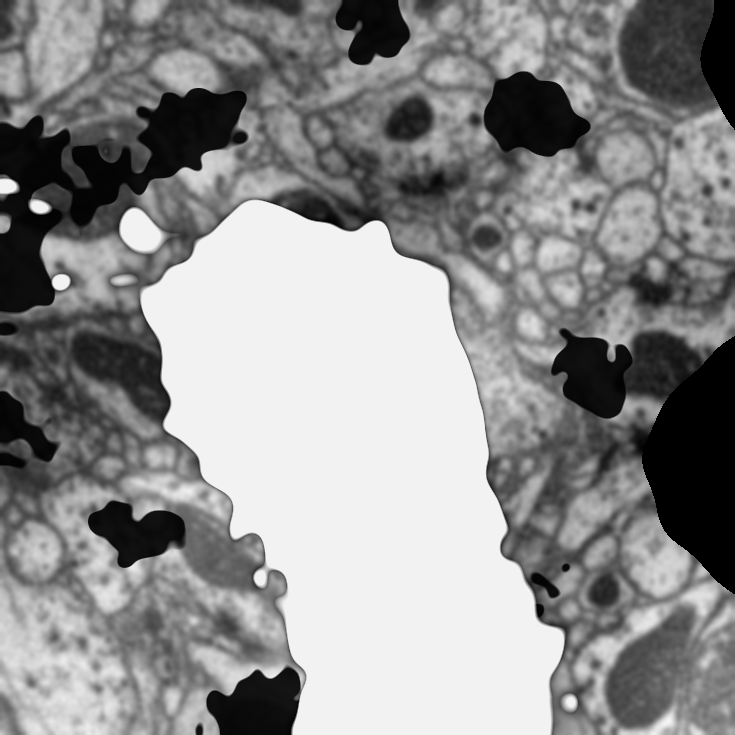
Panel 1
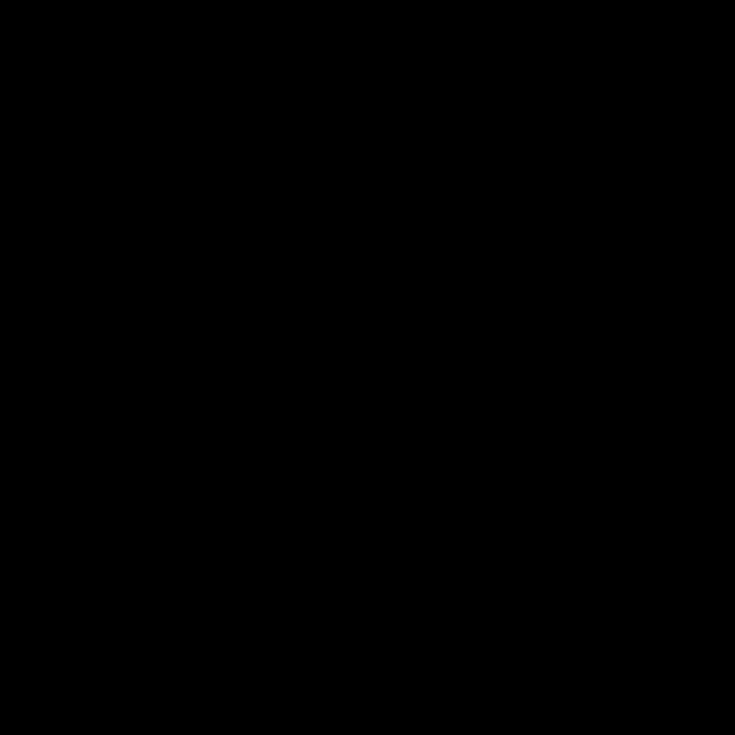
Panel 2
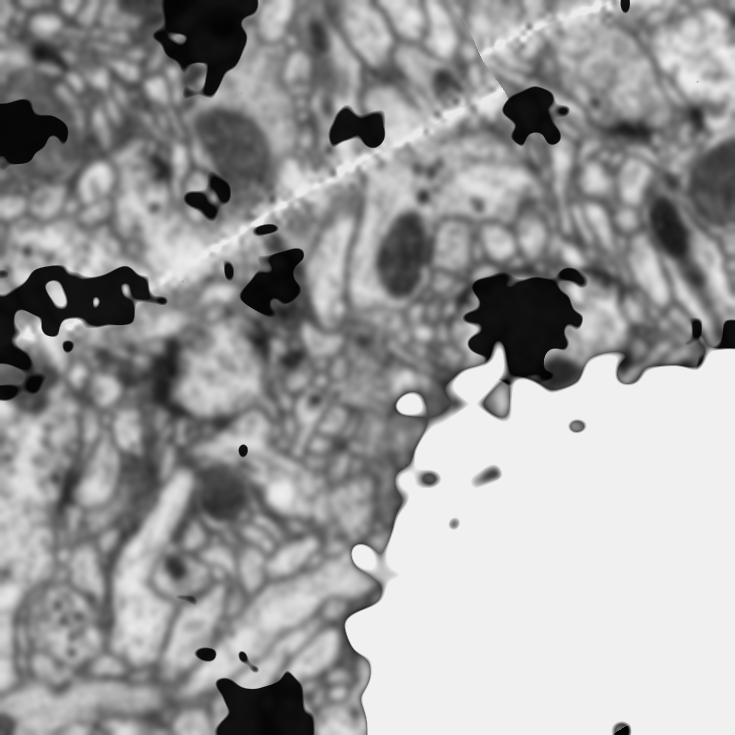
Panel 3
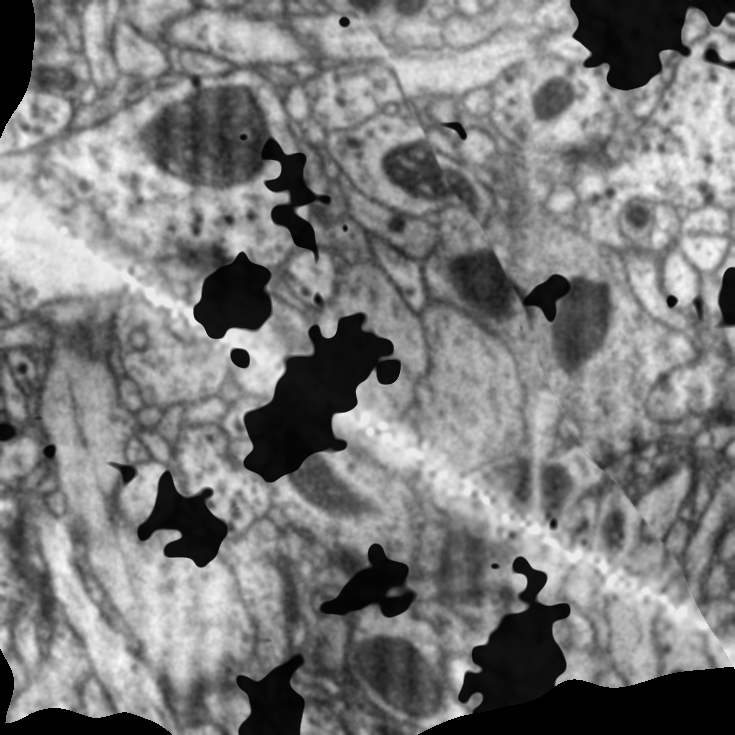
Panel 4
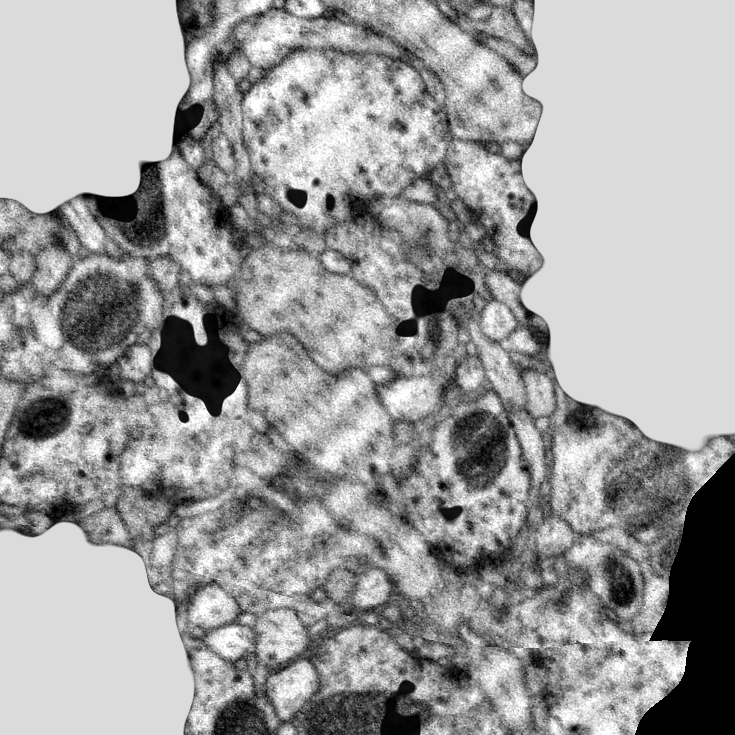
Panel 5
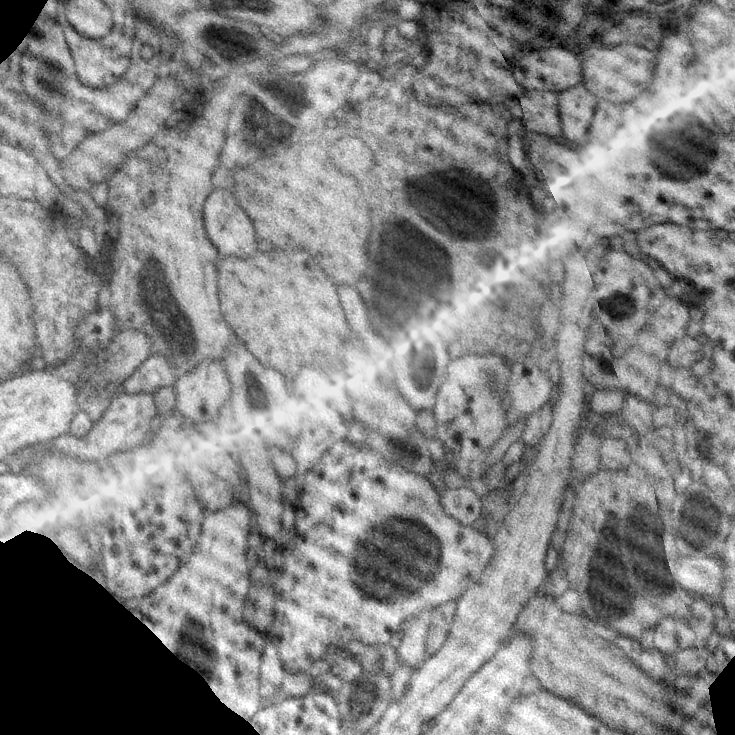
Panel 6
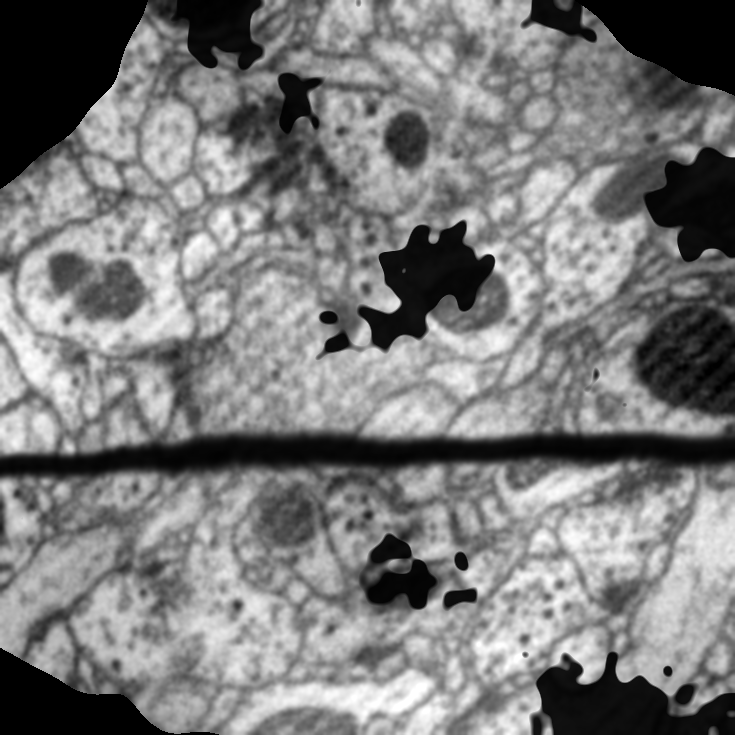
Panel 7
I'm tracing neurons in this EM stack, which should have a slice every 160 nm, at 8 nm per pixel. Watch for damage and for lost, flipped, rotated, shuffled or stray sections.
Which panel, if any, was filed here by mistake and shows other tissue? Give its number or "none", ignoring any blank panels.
3

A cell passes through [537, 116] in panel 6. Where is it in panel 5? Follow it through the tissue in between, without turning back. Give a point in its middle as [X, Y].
[280, 636]

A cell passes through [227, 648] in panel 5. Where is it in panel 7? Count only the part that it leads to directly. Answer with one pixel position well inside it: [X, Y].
[200, 252]

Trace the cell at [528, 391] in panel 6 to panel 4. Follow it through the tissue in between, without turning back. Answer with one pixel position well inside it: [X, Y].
[475, 146]

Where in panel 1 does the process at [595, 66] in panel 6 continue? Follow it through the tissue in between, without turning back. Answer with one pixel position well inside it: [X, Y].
[632, 228]

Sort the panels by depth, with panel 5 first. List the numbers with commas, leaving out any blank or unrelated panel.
5, 7, 1, 4, 6

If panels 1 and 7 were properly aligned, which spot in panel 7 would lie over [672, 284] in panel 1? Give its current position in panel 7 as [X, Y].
[105, 193]

